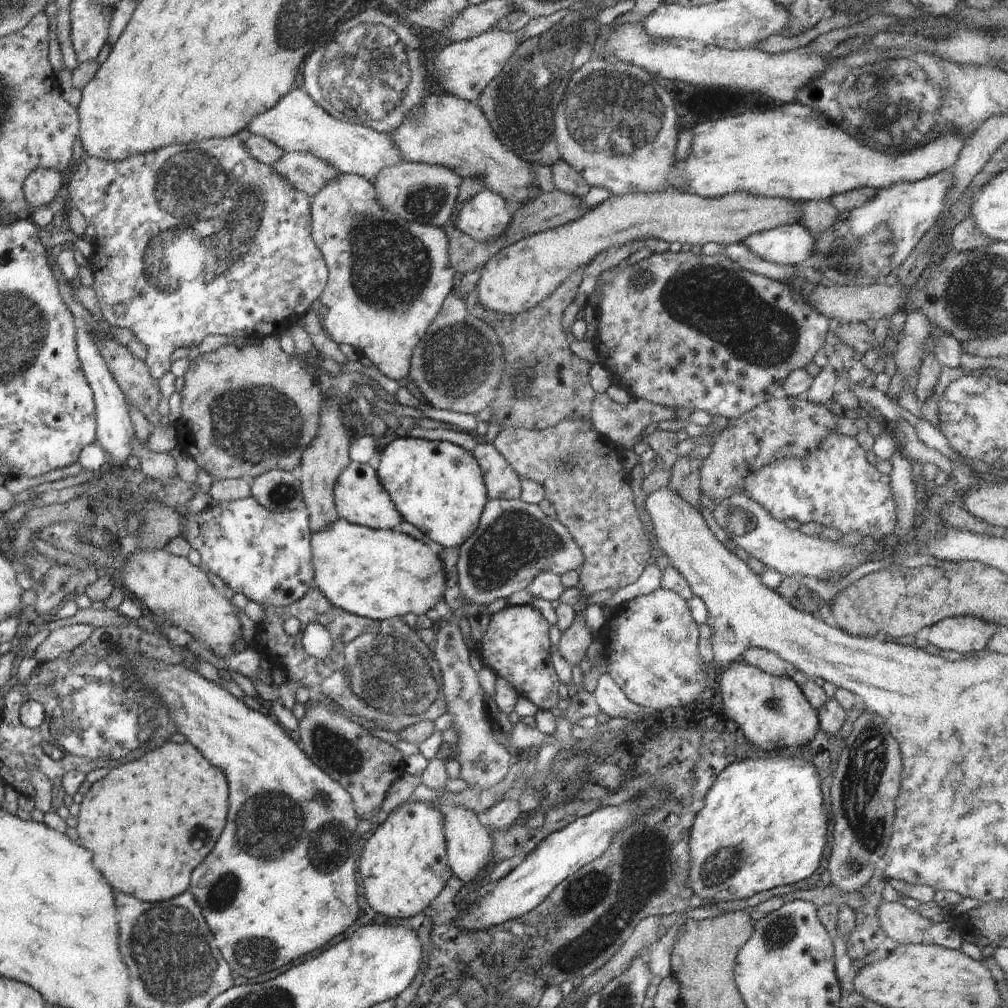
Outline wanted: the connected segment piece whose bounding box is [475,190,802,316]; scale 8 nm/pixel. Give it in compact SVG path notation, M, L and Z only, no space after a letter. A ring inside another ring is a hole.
M662 190L612 195L594 206L586 216L565 226L526 236L494 254L480 270L476 284L478 302L498 314L518 316L544 302L570 274L595 260L602 250L632 240L658 239L664 242L698 245L741 243L744 238L782 224L800 223L802 204L784 198L760 198L748 192L734 192L720 198L702 198L690 193Z

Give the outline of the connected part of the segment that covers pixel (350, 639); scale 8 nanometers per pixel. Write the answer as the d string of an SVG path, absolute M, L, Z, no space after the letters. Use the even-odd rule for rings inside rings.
M316 587L310 588L300 600L296 600L290 606L278 607L262 604L261 607L265 610L265 617L256 624L255 649L260 656L264 654L268 662L272 662L272 668L282 668L288 676L288 682L300 682L310 690L312 695L333 700L340 708L376 723L379 728L382 727L382 730L395 733L423 721L434 721L448 710L441 689L440 664L434 659L433 646L425 644L416 630L400 618L378 621L349 614L330 604ZM292 615L300 621L301 631L304 631L308 624L316 623L329 632L333 648L328 658L316 660L308 656L301 644L301 632L296 636L288 636L284 632L283 624Z

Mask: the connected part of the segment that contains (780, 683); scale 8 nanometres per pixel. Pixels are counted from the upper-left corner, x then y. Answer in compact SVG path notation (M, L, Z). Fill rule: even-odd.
M743 660L732 661L730 668L716 677L720 684L724 712L728 722L738 726L760 753L771 754L770 750L806 746L819 730L816 708L812 708L793 679L786 676L767 674Z

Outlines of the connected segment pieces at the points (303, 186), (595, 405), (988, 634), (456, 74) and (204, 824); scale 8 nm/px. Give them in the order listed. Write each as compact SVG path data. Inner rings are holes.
M301 151L282 154L272 164L272 168L309 198L316 196L324 186L328 186L336 176L342 174L314 154Z
M596 394L596 398L592 400L590 420L595 430L601 433L606 439L614 445L624 446L625 450L634 448L635 438L640 436L642 432L652 422L664 420L674 420L675 412L665 408L664 406L654 405L644 400L630 400L626 405L617 404L608 394Z
M974 616L942 620L931 626L927 640L940 650L951 650L971 656L985 651L999 626Z
M490 30L482 32L473 38L451 43L436 51L434 58L428 54L427 61L435 86L442 89L448 96L476 103L484 88L500 74L512 52L520 46L522 30L520 32L502 32L502 30Z
M164 742L162 748L156 748L148 754L144 754L142 758L134 760L134 762L126 762L118 768L96 768L86 774L86 780L92 784L88 794L84 796L82 804L80 804L80 813L78 814L78 838L82 842L82 847L86 848L89 852L92 852L92 864L95 870L100 870L101 874L106 876L108 884L114 888L114 890L120 890L124 894L130 894L130 896L136 896L138 900L142 902L164 902L164 900L170 900L180 894L188 891L190 878L192 872L206 859L206 856L212 852L216 840L220 838L220 832L224 830L224 824L226 824L226 812L228 812L228 784L226 784L226 778L222 774L222 770L212 765L192 744L184 742L184 744L174 744L174 742Z

